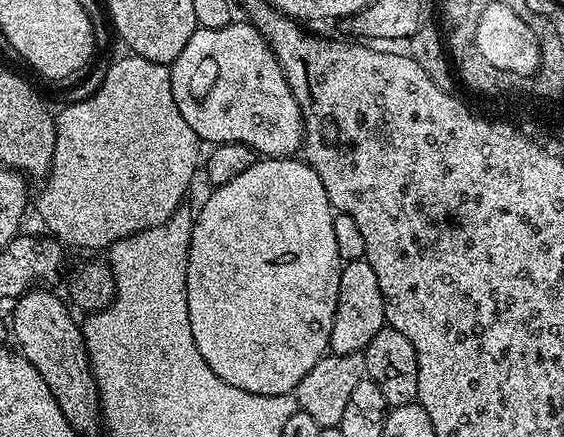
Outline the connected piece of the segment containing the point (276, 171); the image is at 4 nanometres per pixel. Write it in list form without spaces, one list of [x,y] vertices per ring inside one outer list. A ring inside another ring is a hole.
[[[295,156],[286,158],[260,157],[241,176],[233,176],[229,184],[221,184],[210,191],[212,194],[203,202],[199,214],[194,215],[191,224],[191,243],[189,244],[189,260],[187,261],[187,292],[189,306],[189,328],[193,328],[193,340],[197,344],[197,352],[233,388],[241,388],[245,392],[253,392],[261,396],[277,396],[292,393],[297,384],[328,353],[331,345],[331,329],[333,316],[337,308],[337,292],[339,291],[339,272],[341,259],[337,252],[337,240],[333,237],[333,220],[335,214],[331,209],[331,201],[325,192],[325,184],[321,184],[321,176],[306,161]]]

